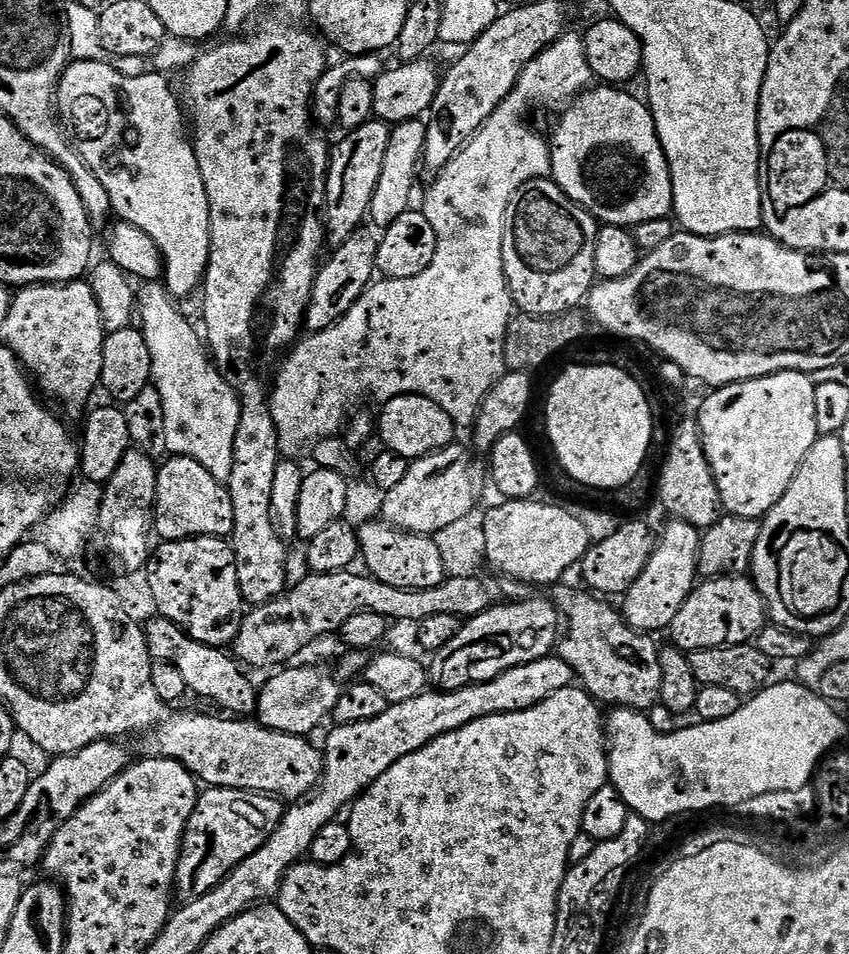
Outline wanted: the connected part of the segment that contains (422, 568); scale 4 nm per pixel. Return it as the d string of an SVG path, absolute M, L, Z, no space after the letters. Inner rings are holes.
M379 519L359 525L358 531L360 560L368 567L365 568L367 575L373 576L378 582L386 582L386 586L402 590L430 590L446 579L441 551L435 545L433 537L399 532L391 524L385 524Z

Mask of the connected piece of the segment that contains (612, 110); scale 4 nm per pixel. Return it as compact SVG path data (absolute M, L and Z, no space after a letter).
M592 86L580 93L559 113L560 121L550 135L552 175L561 190L582 206L601 225L633 230L639 224L669 219L672 210L672 179L652 111L643 99L624 92L620 86Z

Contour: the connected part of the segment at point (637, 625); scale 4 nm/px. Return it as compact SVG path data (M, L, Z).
M672 518L667 521L664 533L659 534L648 565L641 576L630 586L623 597L622 615L635 632L657 634L671 629L674 618L678 618L678 610L686 602L692 589L698 583L698 550L700 549L701 529L690 526L686 522Z

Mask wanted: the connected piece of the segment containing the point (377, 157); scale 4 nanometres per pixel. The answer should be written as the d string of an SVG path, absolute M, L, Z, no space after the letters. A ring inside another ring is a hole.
M370 119L354 130L344 132L337 144L333 143L328 157L326 178L326 236L338 245L354 234L368 216L370 198L374 198L374 186L382 175L386 149L390 146L392 128L384 120Z

